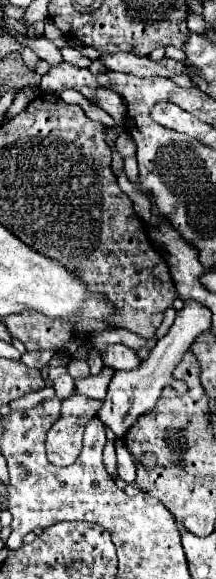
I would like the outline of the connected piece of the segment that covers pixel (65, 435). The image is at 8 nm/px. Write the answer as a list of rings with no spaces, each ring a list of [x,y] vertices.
[[[73,395],[63,401],[61,417],[53,423],[47,433],[47,459],[53,465],[71,465],[79,451],[83,429],[91,417],[97,415],[101,403],[85,395]]]

